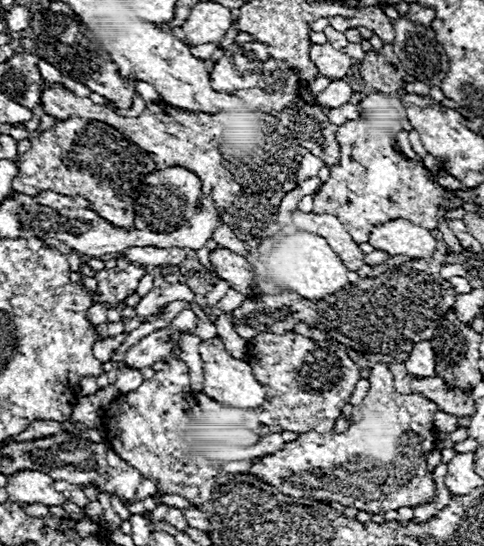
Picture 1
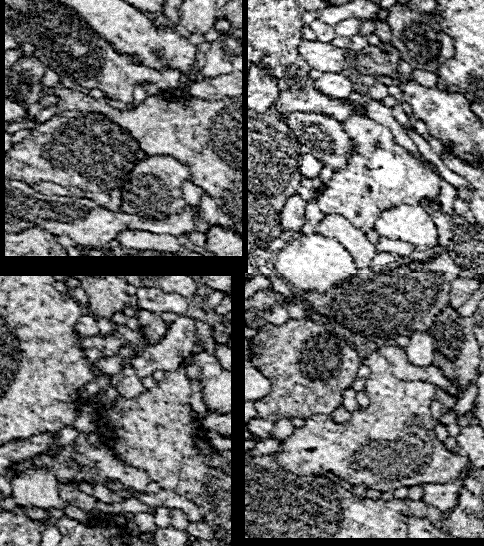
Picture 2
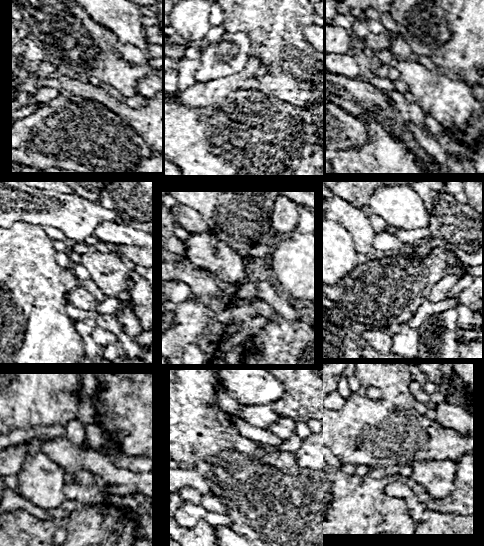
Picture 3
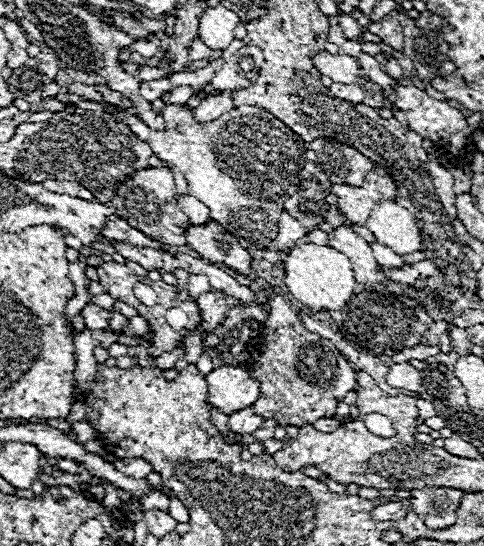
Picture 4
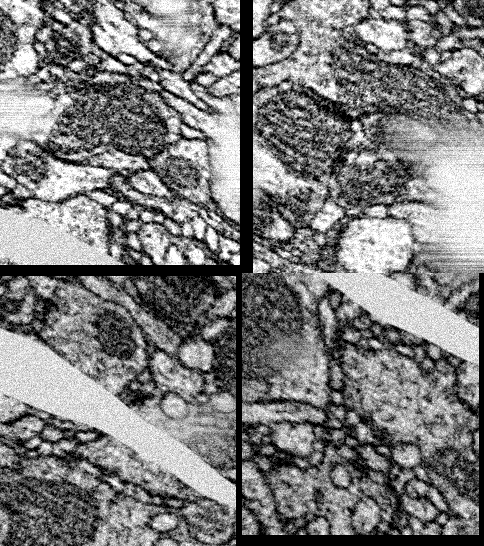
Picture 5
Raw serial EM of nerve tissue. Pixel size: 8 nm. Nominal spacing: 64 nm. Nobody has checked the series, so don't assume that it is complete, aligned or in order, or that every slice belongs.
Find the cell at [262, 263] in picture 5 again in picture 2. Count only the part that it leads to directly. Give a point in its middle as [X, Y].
[179, 344]

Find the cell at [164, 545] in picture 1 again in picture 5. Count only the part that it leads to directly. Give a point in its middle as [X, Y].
[423, 510]

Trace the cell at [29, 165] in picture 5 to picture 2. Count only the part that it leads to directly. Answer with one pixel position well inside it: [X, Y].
[12, 206]

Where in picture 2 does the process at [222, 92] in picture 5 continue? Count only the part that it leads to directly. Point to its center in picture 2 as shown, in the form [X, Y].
[262, 90]

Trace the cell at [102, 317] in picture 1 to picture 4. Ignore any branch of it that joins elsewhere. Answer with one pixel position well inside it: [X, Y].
[96, 318]

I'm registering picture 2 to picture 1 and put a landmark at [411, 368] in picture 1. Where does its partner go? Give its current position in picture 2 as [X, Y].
[411, 354]

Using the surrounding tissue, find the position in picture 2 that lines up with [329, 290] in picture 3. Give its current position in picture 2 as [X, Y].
[327, 299]

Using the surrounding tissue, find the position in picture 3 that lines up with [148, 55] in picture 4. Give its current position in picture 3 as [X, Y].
[129, 45]

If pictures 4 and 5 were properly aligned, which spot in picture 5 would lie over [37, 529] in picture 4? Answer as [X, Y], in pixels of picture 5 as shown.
[321, 503]

